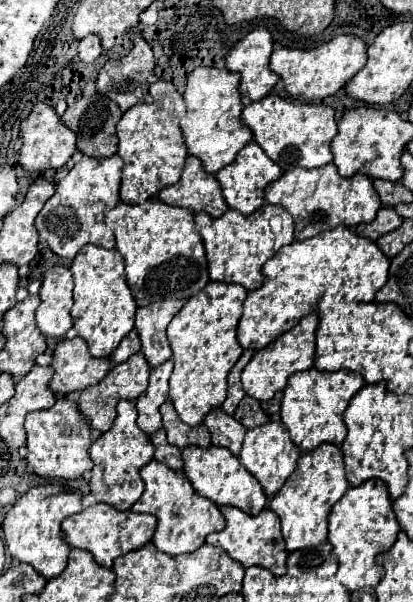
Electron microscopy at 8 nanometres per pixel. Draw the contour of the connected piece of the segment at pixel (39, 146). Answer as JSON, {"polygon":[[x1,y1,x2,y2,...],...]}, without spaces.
{"polygon":[[35,104,31,114,21,122,23,146,19,150,19,164,29,172,43,172,47,168,61,168,75,152,75,134,65,128,55,108,47,104]]}

